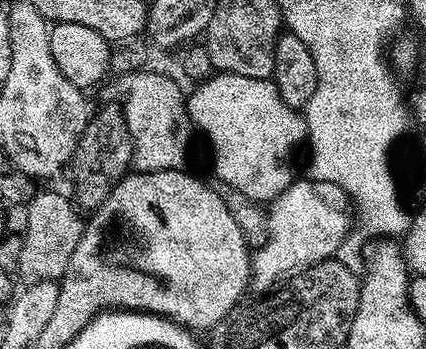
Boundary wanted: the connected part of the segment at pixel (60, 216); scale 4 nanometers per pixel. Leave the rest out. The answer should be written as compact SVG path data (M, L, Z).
M55 190L36 193L26 203L27 227L21 230L23 247L19 261L18 277L28 278L28 283L54 282L62 279L69 268L69 260L73 260L73 252L81 240L85 229L85 218L77 209L74 201Z

